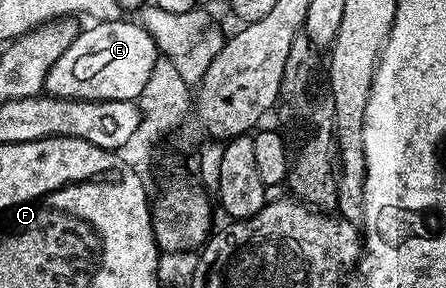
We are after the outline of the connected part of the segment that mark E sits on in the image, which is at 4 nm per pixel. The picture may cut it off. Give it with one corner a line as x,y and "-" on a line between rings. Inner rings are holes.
104,19
92,22
92,27
84,26
69,49
49,69
43,91
53,98
85,102
138,100
147,90
161,52
142,22
126,23
125,19

